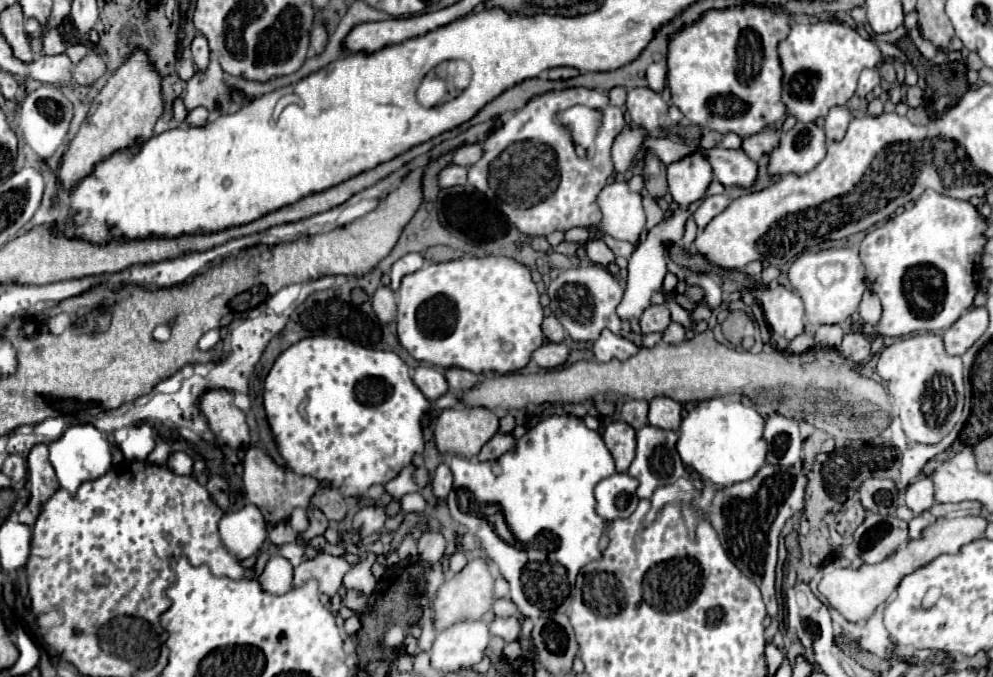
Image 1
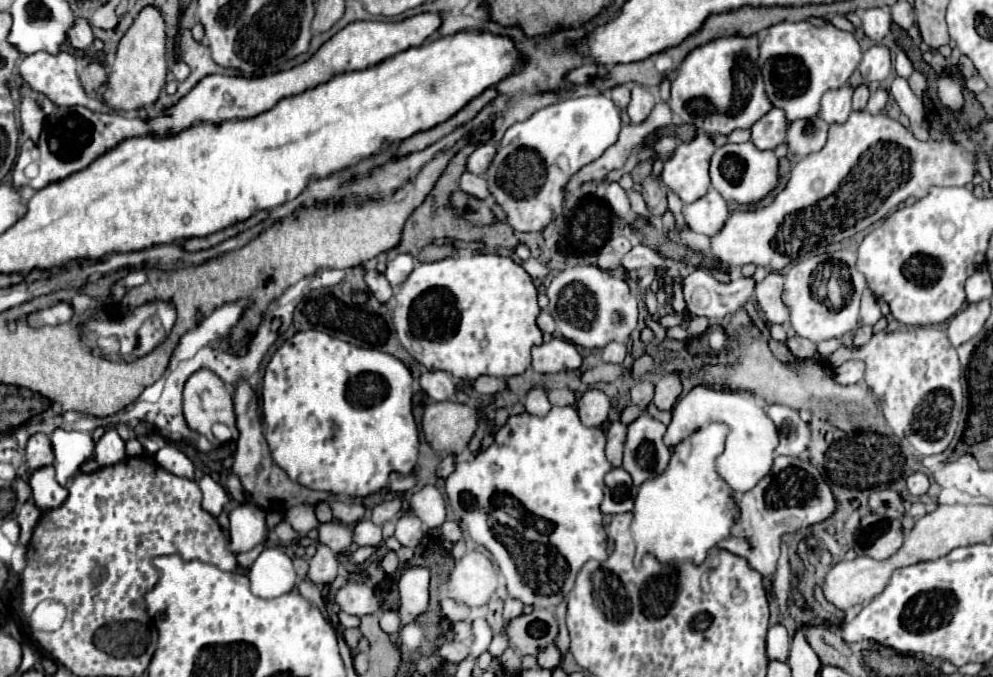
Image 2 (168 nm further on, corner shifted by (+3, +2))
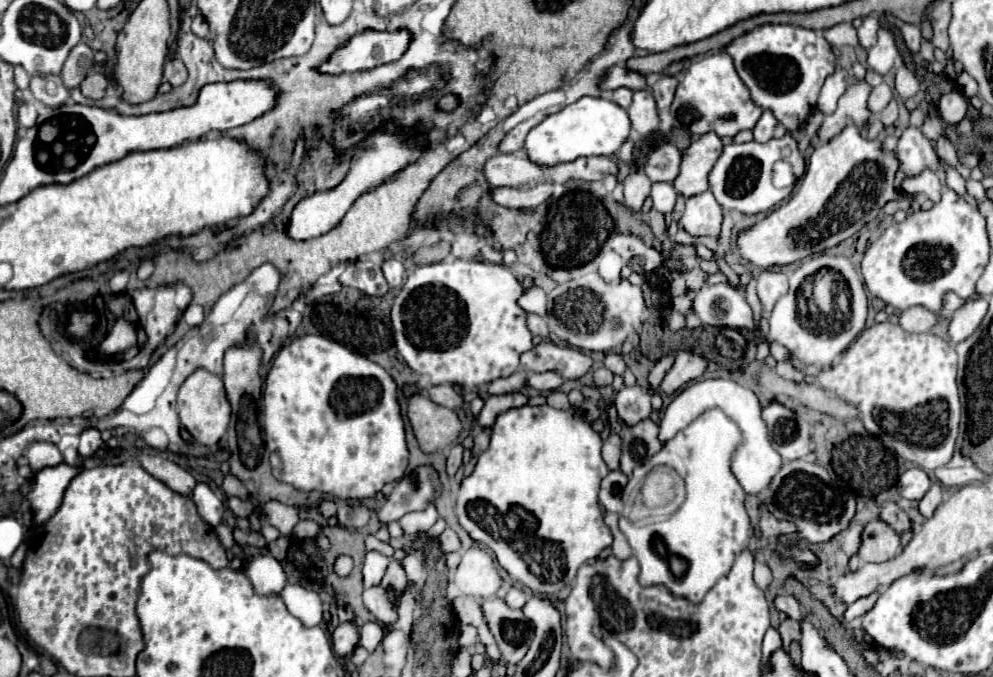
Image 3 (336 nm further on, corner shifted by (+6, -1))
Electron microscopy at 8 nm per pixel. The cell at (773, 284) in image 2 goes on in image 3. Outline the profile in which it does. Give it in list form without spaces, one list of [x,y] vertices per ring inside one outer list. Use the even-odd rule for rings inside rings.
[[[763,270],[757,276],[757,296],[763,306],[763,314],[767,316],[773,310],[773,304],[789,290],[787,274],[775,270]]]

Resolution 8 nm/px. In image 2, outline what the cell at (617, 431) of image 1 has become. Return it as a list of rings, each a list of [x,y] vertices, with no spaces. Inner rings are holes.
[[[614,421],[606,433],[606,457],[612,467],[622,467],[622,449],[628,427],[622,421]]]

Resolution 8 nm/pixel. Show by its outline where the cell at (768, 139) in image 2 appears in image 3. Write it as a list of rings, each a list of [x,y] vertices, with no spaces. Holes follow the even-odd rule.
[[[763,112],[763,116],[759,118],[759,122],[753,128],[755,140],[757,142],[767,142],[771,138],[781,138],[785,134],[785,126],[781,122],[777,122],[777,118],[771,112]]]

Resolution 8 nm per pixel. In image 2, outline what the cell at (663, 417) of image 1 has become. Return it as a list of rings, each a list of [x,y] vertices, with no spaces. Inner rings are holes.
[[[664,375],[656,381],[656,393],[654,393],[654,405],[660,411],[670,411],[674,407],[674,403],[678,401],[678,395],[682,391],[682,383],[680,377],[674,375]]]

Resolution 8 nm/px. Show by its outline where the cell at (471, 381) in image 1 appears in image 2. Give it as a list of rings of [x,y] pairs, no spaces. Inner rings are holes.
[[[480,375],[476,379],[470,381],[472,389],[482,393],[482,395],[492,395],[492,393],[498,393],[498,391],[504,391],[506,383],[504,379],[496,379],[496,377],[490,377],[490,375]]]

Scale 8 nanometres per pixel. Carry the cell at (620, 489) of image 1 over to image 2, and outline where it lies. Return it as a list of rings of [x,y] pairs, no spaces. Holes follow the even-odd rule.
[[[618,467],[606,473],[604,477],[604,501],[600,505],[600,511],[604,515],[616,515],[616,513],[626,513],[634,509],[634,499],[638,489],[632,483],[632,477],[626,469]]]

